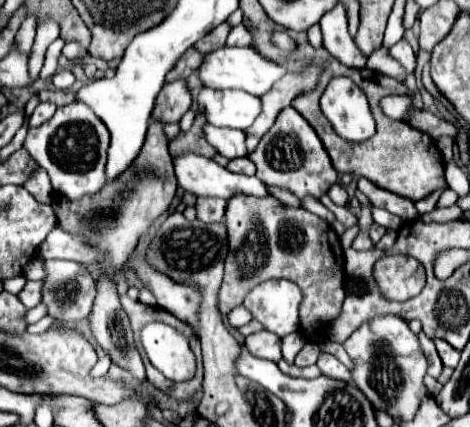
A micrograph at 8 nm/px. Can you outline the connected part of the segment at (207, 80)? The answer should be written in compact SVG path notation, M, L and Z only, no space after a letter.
M223 46L219 50L213 50L203 56L203 62L199 66L199 78L203 86L213 90L225 90L225 88L237 88L243 92L249 92L253 96L265 94L287 70L261 54L257 54L253 48L229 48Z

